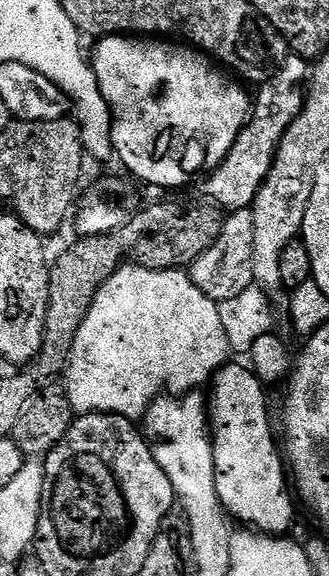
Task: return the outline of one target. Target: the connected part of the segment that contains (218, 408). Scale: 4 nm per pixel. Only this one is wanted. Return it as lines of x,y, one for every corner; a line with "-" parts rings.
246,363
244,364
224,364
209,384
209,428
213,433
217,494
228,513
243,523
240,525
259,534
287,534
290,533
287,531
295,520
296,501
289,487
289,476
285,471
285,460
281,455
280,445
279,448
275,445
275,436
271,433
271,420
267,417
267,396
263,393
264,381
260,380

